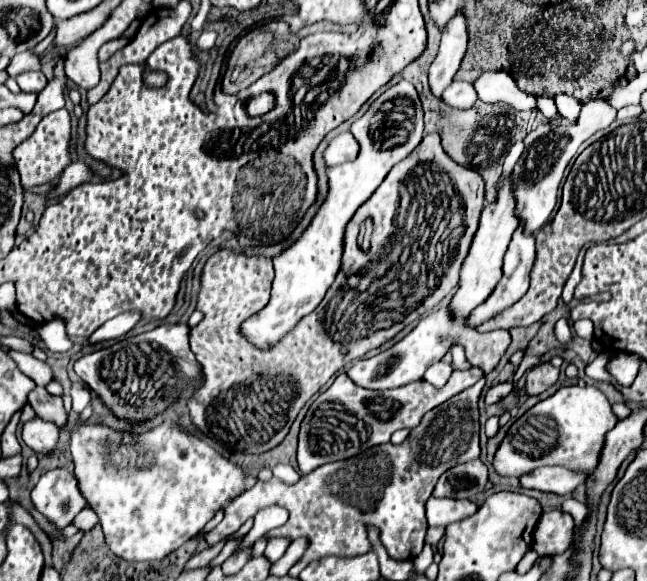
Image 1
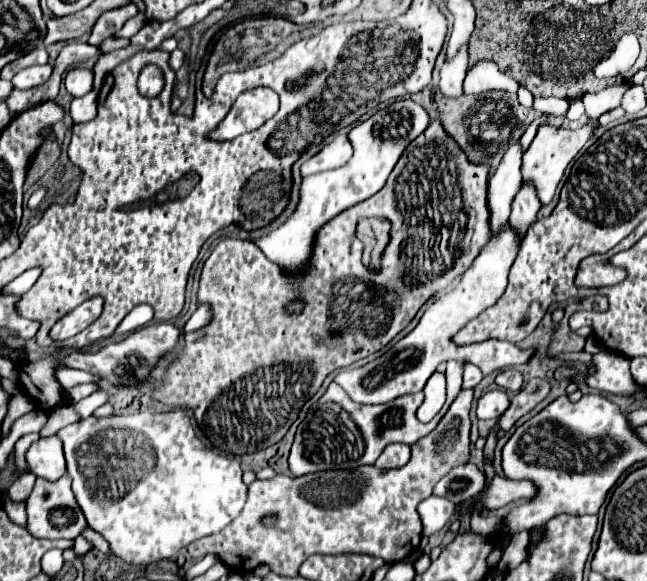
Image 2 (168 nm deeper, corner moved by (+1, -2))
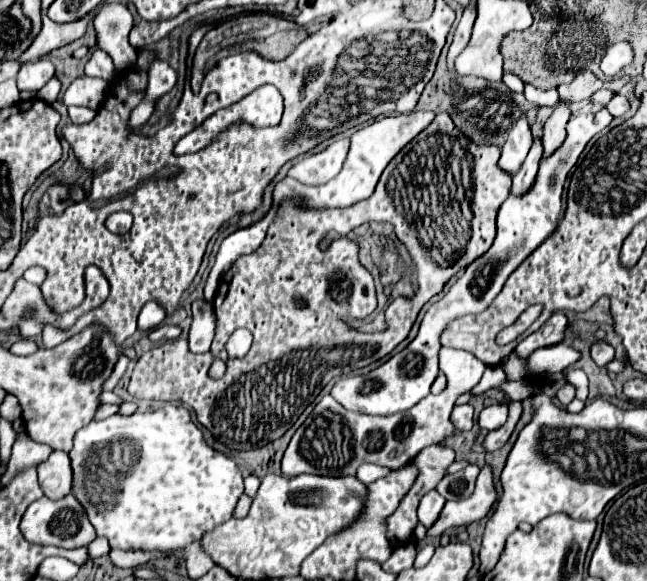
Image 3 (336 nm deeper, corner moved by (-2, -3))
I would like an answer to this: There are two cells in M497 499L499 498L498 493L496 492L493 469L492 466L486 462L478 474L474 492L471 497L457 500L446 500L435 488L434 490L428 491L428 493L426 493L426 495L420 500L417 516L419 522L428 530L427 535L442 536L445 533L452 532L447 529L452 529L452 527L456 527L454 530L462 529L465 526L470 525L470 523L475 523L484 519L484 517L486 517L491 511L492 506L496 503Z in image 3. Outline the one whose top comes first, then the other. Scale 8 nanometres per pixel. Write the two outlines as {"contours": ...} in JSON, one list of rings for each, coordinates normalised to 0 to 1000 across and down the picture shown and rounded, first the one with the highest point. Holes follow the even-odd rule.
{"contours":[[[[756,797],[745,802],[728,855],[691,861],[683,874],[683,883],[677,895],[663,907],[660,921],[683,923],[699,916],[691,910],[714,910],[726,900],[734,900],[748,893],[767,866],[770,849],[767,847],[762,807]]],[[[674,840],[662,845],[649,861],[645,876],[648,898],[652,900],[658,910],[668,907],[671,898],[680,890],[680,883],[683,883],[683,874],[686,874],[689,864],[691,861],[677,849]]]]}

